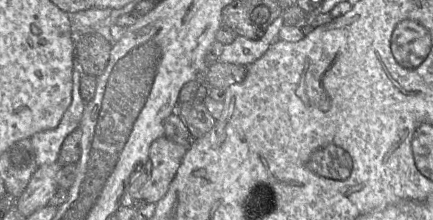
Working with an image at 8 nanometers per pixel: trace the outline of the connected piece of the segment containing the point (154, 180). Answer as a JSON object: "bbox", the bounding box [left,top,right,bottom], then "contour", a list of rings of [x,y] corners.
{"bbox":[136,136,189,204],"contour":[[[165,136],[153,141],[149,149],[151,175],[136,197],[156,204],[167,193],[189,146],[176,143]]]}

